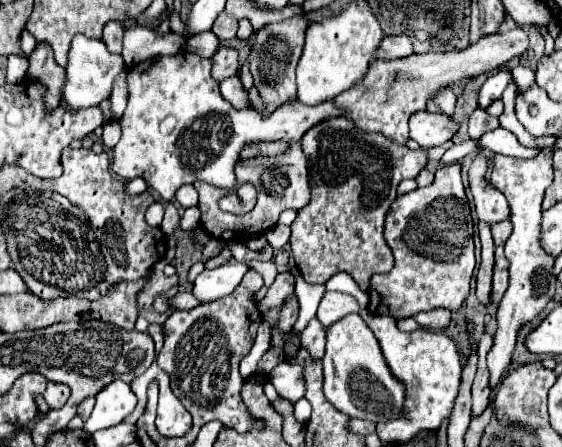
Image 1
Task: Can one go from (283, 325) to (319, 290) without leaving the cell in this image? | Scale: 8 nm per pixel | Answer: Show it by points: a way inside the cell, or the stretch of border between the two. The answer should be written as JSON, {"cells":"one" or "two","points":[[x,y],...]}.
{"cells":"two","points":[[292,334],[295,322],[298,318],[299,311],[298,300],[297,297],[294,295]]}

